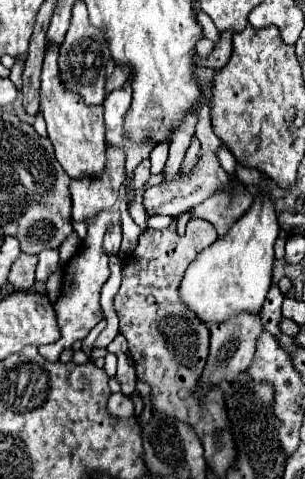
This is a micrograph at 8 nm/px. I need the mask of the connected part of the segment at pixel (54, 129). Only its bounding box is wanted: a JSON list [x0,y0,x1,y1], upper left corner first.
[40,43,106,177]

